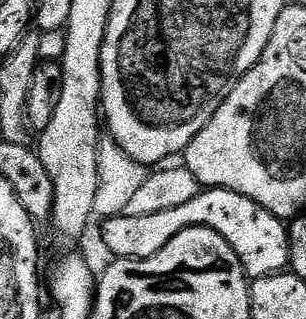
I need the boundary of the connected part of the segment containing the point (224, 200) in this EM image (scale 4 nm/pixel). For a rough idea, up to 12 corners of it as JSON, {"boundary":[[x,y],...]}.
{"boundary":[[206,188],[156,214],[107,216],[119,260],[211,228],[250,280],[290,268],[290,230],[252,198]]}

